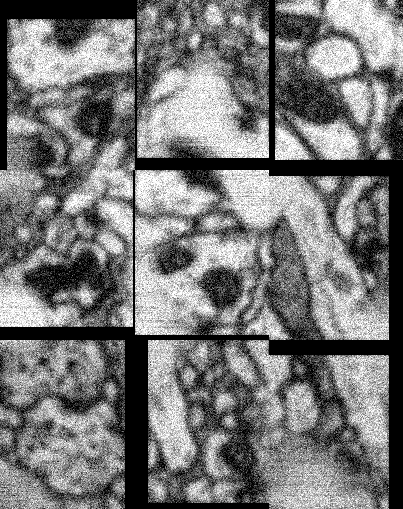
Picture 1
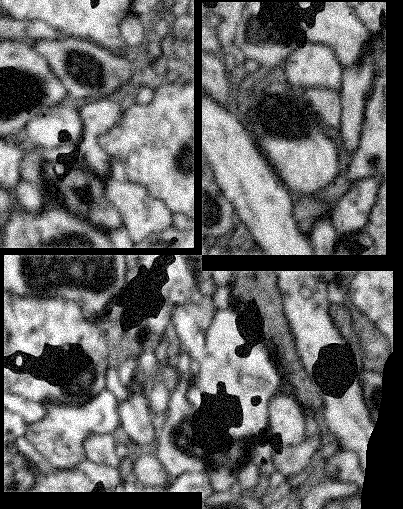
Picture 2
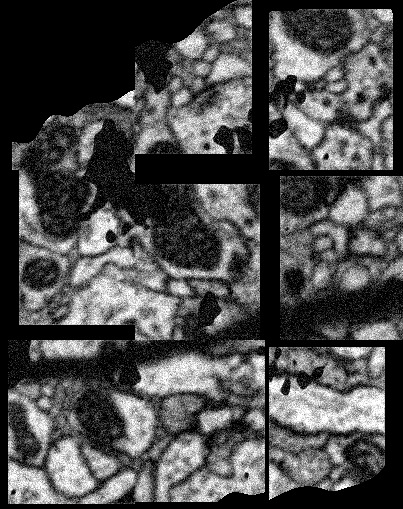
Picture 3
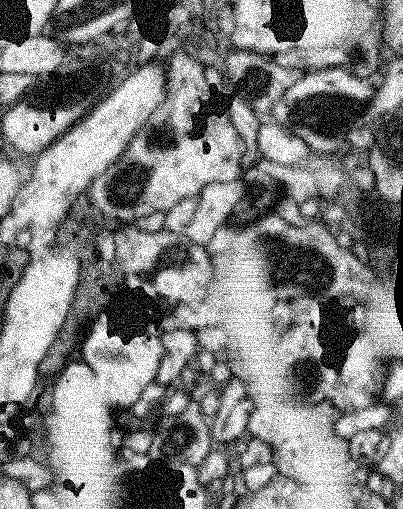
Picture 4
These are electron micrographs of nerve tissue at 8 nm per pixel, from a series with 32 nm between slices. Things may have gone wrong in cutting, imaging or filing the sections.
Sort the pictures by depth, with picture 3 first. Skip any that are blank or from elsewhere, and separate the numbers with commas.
3, 2, 4, 1

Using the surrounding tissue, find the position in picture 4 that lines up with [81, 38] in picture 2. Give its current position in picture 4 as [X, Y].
[257, 54]

